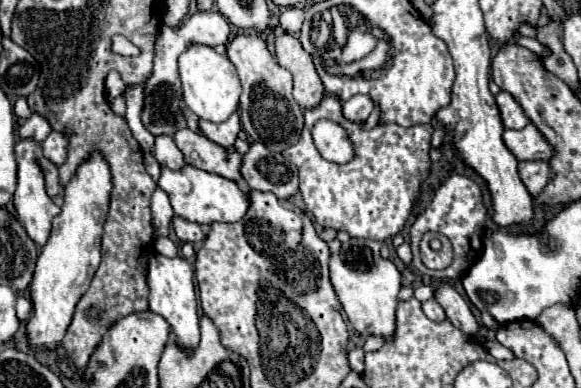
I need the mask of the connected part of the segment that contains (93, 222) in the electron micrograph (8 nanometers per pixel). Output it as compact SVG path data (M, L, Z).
M93 150L89 158L79 164L73 178L65 186L61 212L53 218L51 236L39 254L31 280L33 316L27 322L27 336L35 350L57 350L67 326L71 324L75 304L87 292L95 270L99 268L101 234L109 212L111 188L111 170L99 150Z

